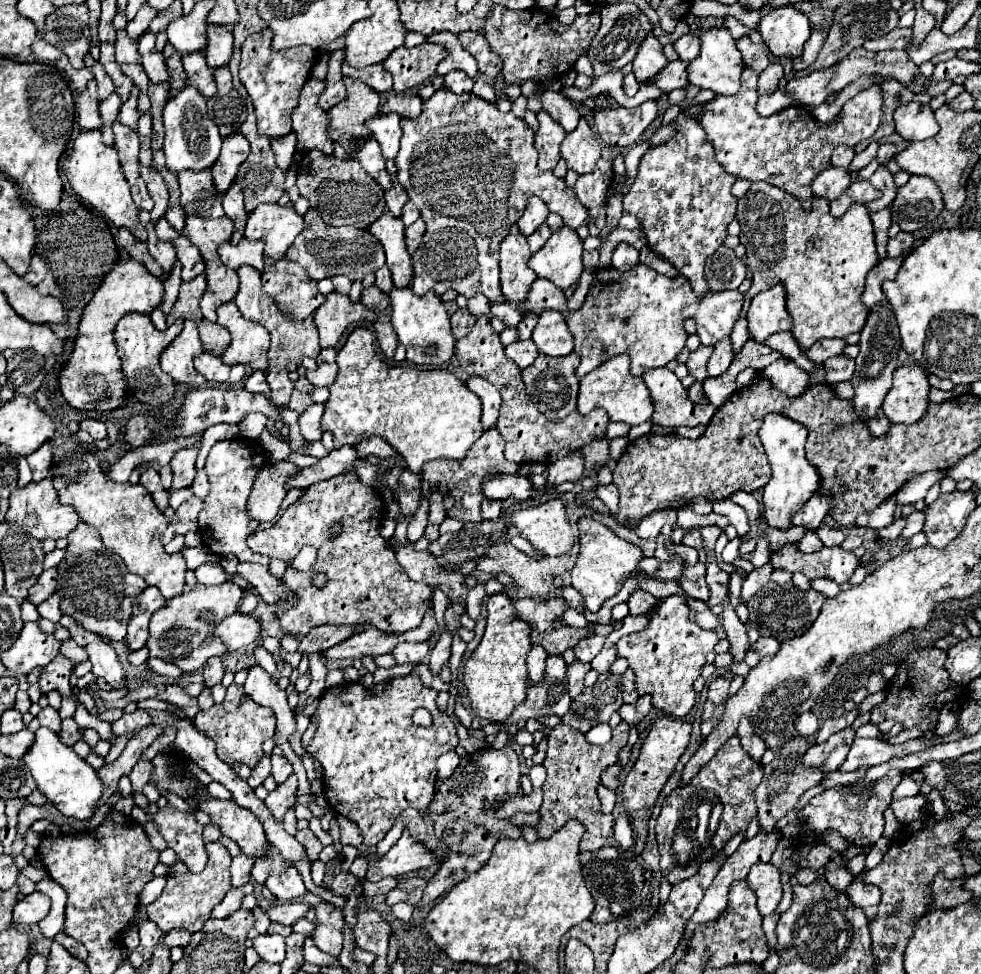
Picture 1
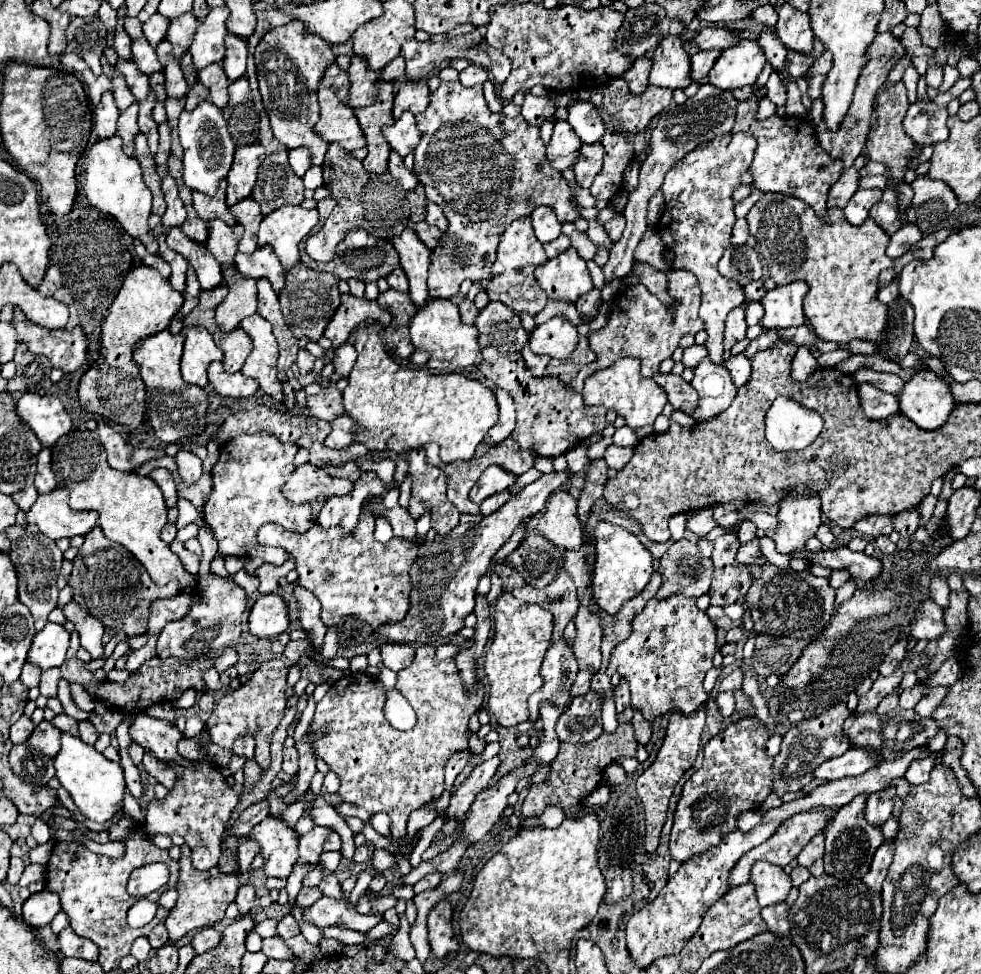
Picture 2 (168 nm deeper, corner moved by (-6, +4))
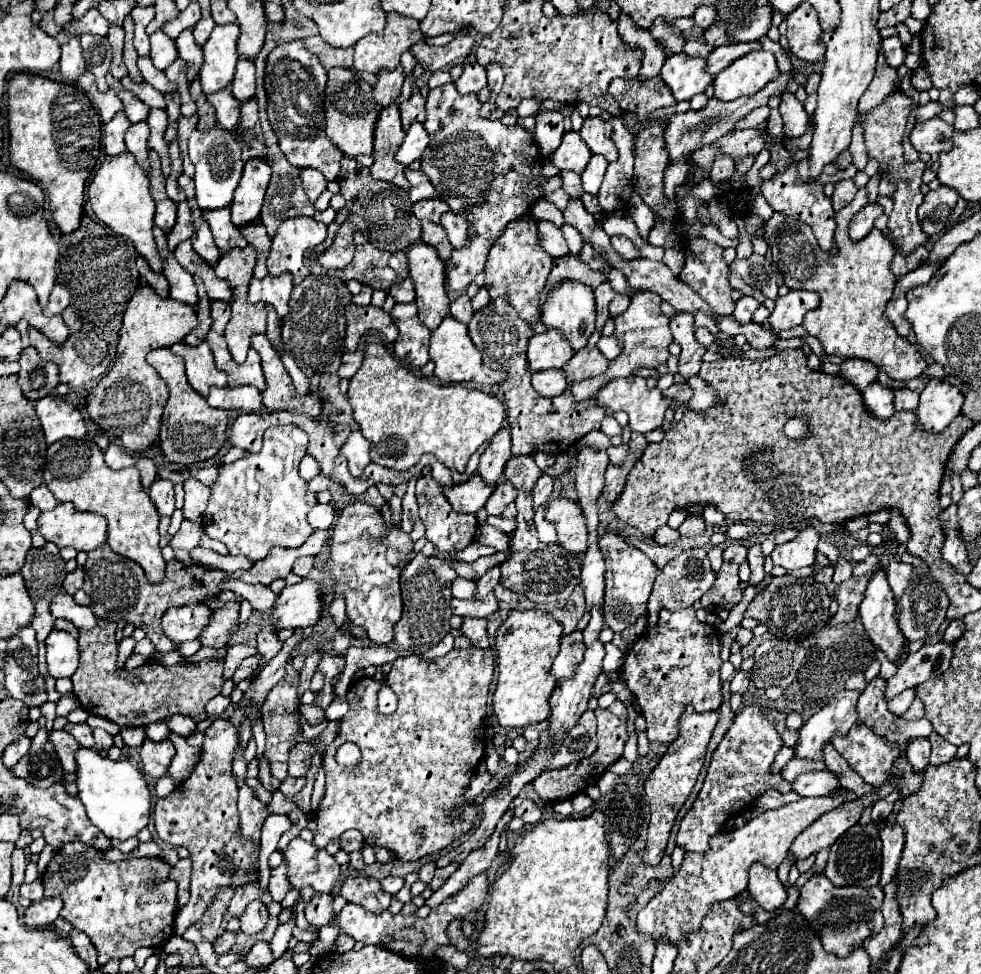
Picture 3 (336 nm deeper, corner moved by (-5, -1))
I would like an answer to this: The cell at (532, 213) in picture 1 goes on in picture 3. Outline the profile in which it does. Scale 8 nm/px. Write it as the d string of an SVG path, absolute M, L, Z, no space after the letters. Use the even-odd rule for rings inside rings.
M537 222L537 236L539 236L541 248L545 252L549 252L551 256L567 256L569 254L563 232L553 222Z

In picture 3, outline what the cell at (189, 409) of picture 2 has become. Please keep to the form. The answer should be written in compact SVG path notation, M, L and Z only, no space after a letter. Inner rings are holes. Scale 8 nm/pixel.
M169 348L151 350L147 362L157 370L157 374L169 388L169 400L165 404L159 428L159 442L167 460L179 466L193 466L217 454L217 450L225 444L225 430L229 424L227 412L211 408L207 400L189 386L181 356L175 356Z

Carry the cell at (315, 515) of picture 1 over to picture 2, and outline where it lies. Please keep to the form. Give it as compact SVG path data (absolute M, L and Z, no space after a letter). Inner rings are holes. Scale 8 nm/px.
M368 505L360 515L358 525L350 533L344 533L340 527L324 529L318 523L314 523L306 533L292 533L292 531L286 531L284 527L278 527L278 525L264 525L258 531L258 541L262 545L282 547L286 553L296 557L296 569L298 569L298 575L300 575L298 583L300 583L300 587L312 591L320 599L322 621L326 625L338 625L342 617L354 615L354 617L360 617L362 621L366 621L372 629L378 629L380 625L402 621L406 611L408 611L410 587L412 587L408 571L410 571L410 565L416 559L418 545L412 543L410 539L402 539L402 537L394 537L390 541L390 545L388 543L386 545L378 543L374 539L374 521L376 519L374 519L374 515L370 511L370 505Z

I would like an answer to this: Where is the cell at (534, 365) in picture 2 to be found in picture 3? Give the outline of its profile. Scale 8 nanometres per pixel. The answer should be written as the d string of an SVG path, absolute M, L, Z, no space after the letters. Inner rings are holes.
M541 370L531 374L531 386L541 396L559 396L569 384L561 370Z

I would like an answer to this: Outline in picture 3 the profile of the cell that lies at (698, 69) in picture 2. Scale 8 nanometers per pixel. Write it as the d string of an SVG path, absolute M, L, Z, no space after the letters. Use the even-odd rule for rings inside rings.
M747 42L747 44L727 44L727 46L719 46L715 48L709 56L707 56L707 74L715 76L719 74L723 68L727 68L733 60L753 52L753 50L759 50L759 42Z

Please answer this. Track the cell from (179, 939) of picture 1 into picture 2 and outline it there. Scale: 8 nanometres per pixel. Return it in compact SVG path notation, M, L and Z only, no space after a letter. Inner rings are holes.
M206 927L192 937L192 947L196 953L206 953L212 947L216 947L220 939L222 939L222 933L218 933L214 927Z

